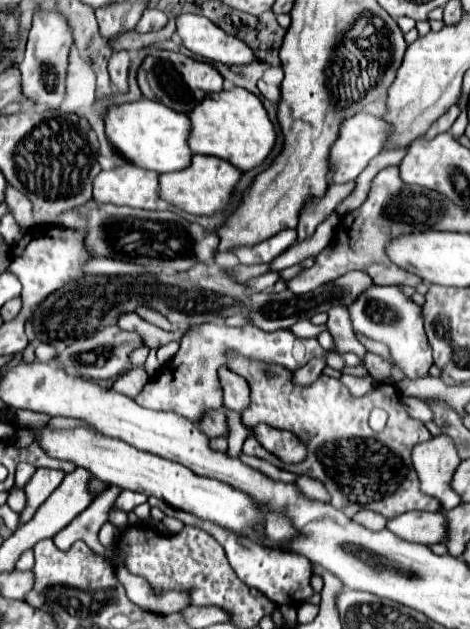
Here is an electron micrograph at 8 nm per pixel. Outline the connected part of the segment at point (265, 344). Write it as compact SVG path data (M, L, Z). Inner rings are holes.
M201 324L193 326L181 340L181 348L175 354L175 362L169 360L161 368L161 376L147 382L143 392L135 398L139 406L153 408L153 410L167 410L181 414L193 422L199 422L205 410L219 408L221 406L221 384L217 378L217 370L221 364L227 364L225 352L237 350L245 356L269 362L269 364L281 364L289 370L297 370L299 366L305 366L311 358L327 356L327 364L335 370L345 368L345 360L339 354L325 354L325 350L319 346L315 338L297 338L289 330L275 330L275 332L263 332L255 326L247 324L243 328L229 328L229 326L217 326L217 324Z

